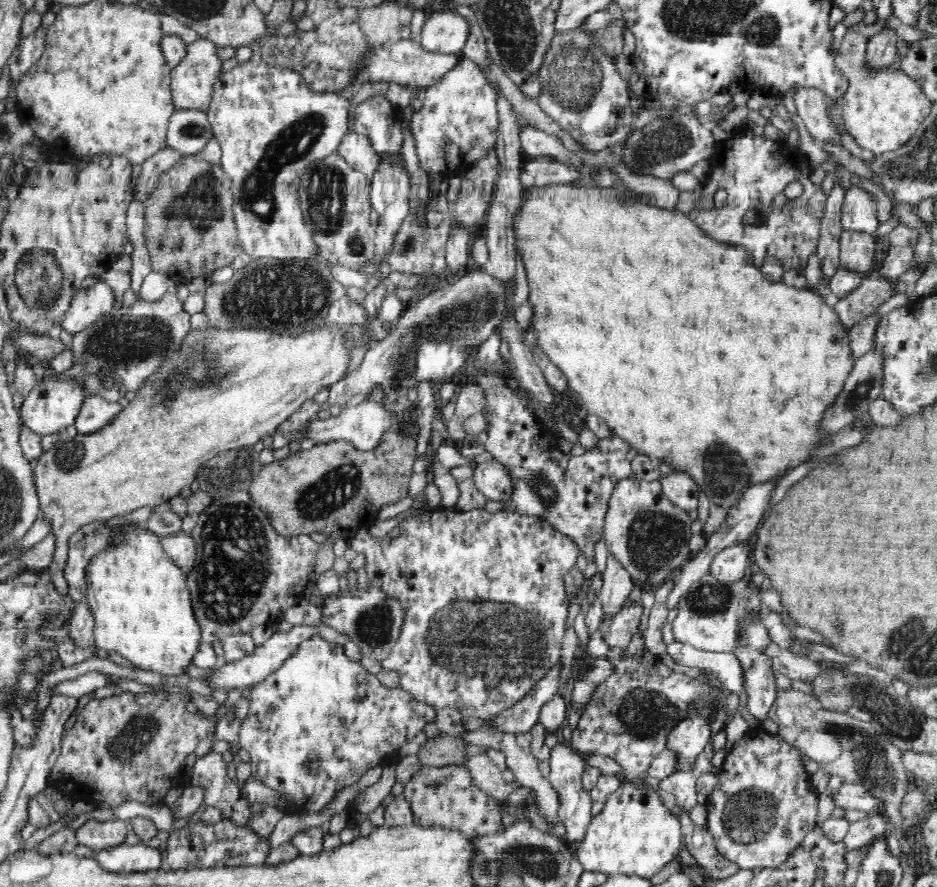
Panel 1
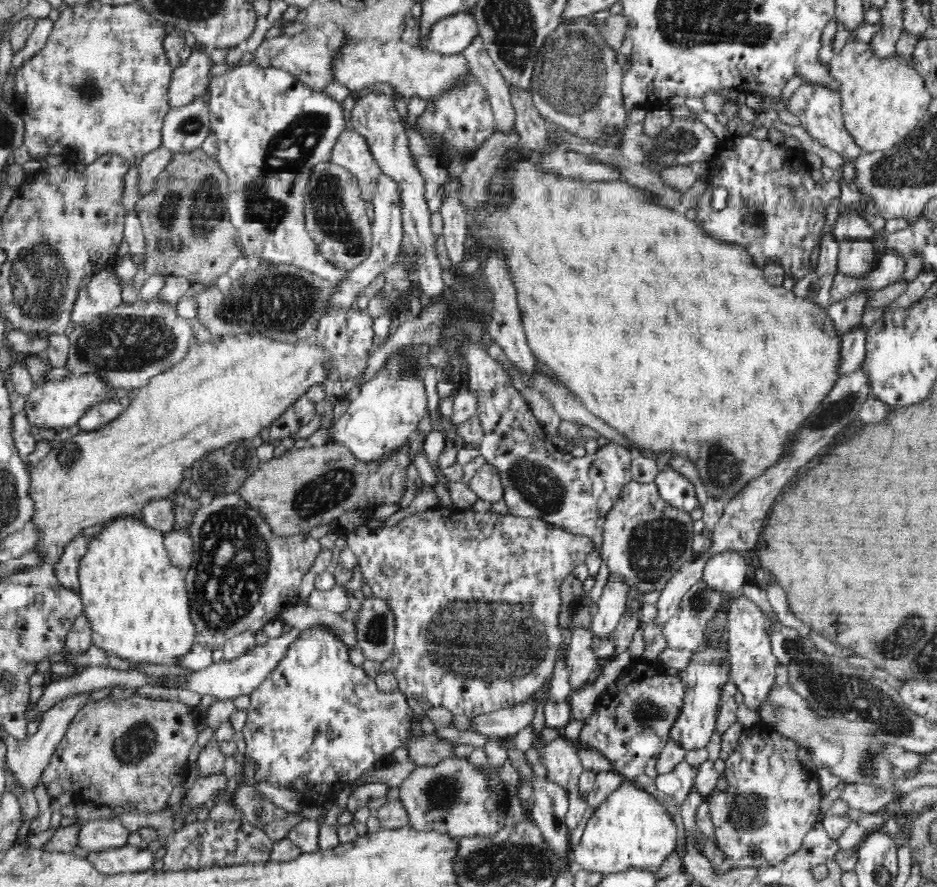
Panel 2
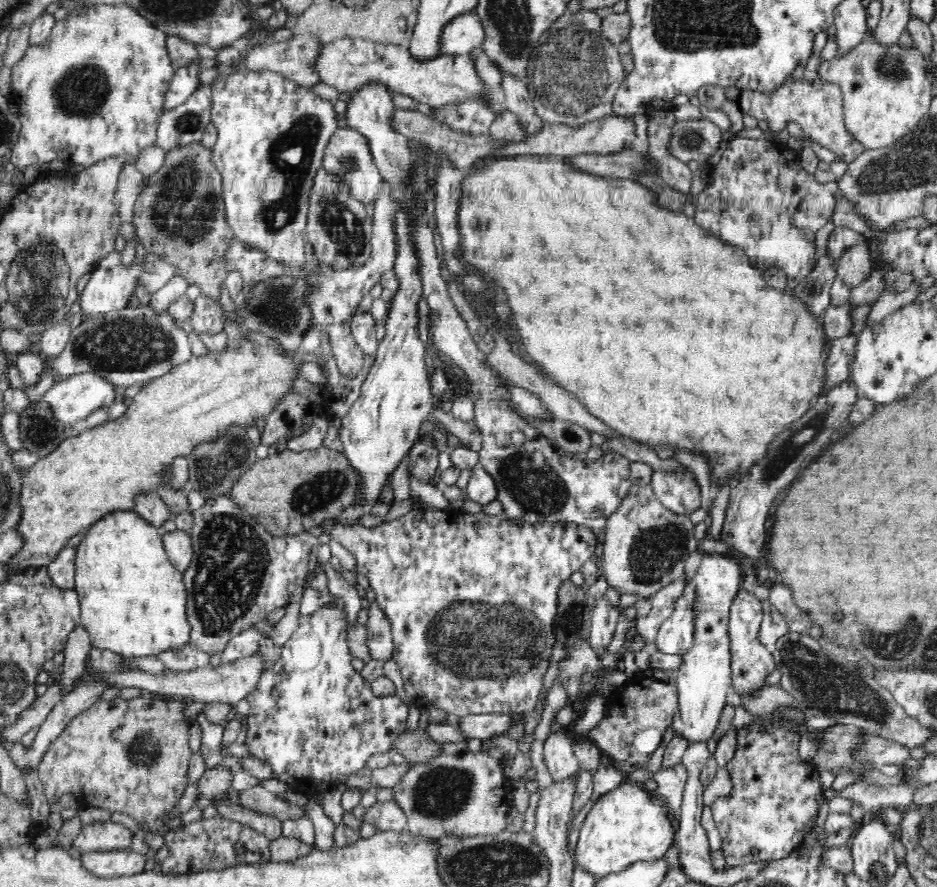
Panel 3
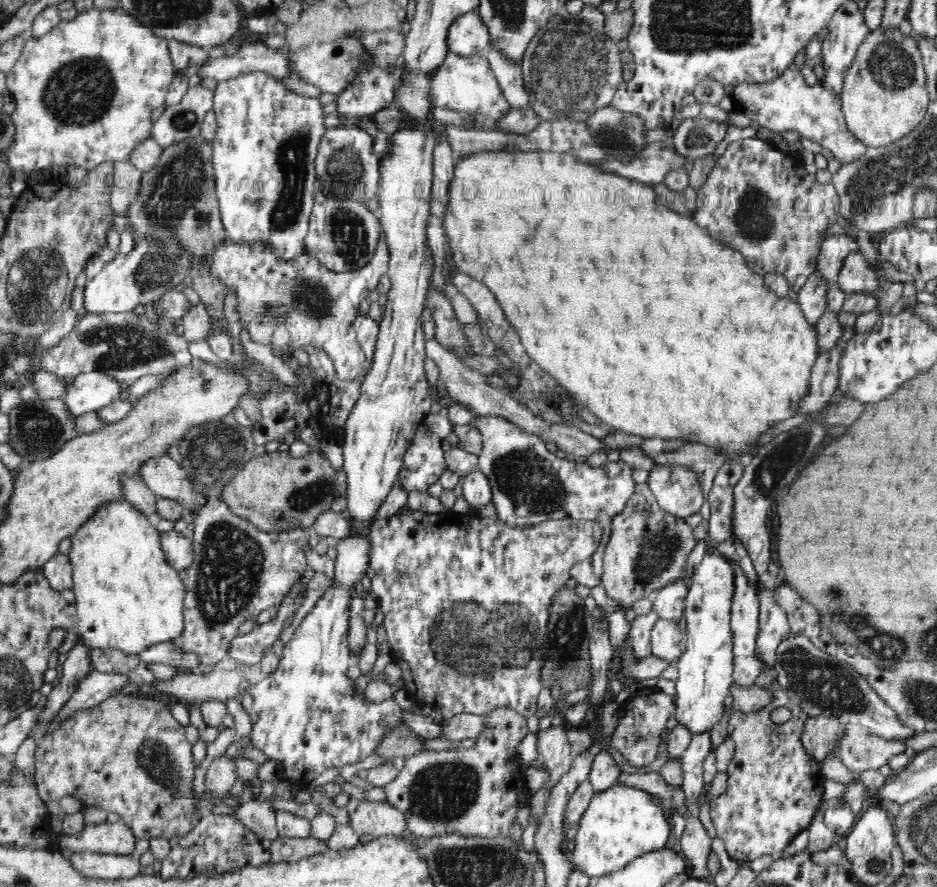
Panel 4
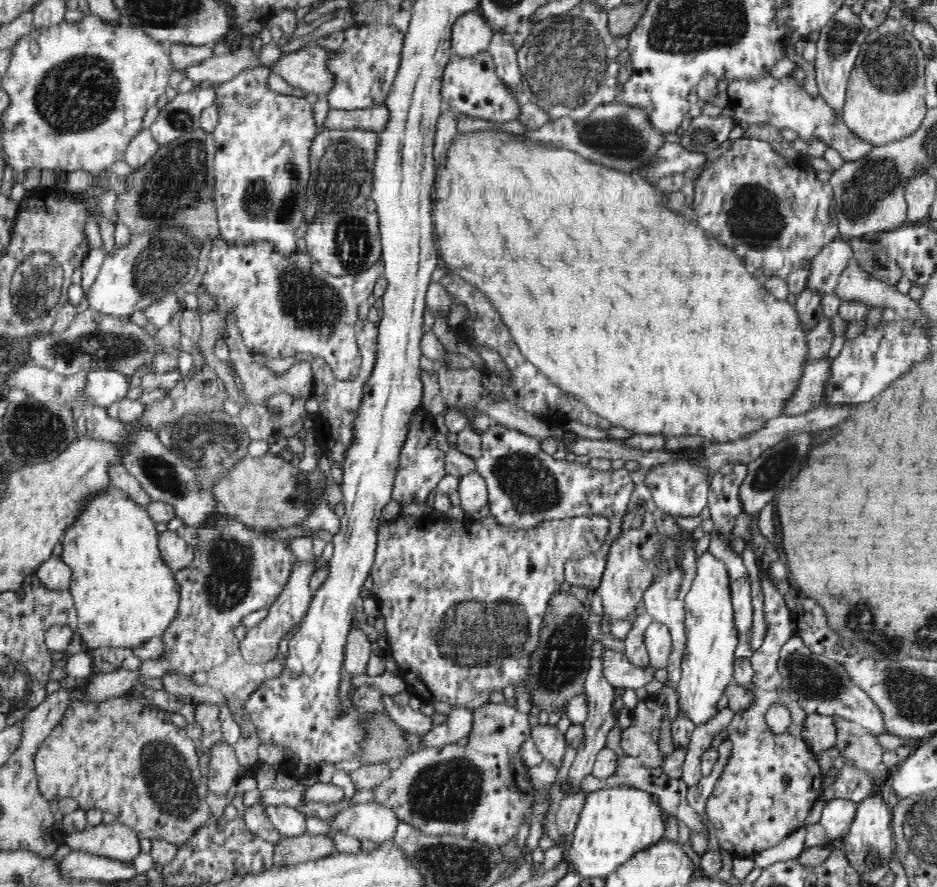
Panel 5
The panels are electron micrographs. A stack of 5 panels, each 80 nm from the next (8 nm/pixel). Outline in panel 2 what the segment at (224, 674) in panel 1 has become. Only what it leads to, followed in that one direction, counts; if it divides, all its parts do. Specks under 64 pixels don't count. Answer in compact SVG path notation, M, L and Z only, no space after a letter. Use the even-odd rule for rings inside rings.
M290 628L288 632L280 634L278 638L270 638L261 644L255 644L253 650L231 661L221 661L214 663L208 668L200 671L192 671L191 674L184 675L185 683L181 686L186 690L204 695L211 695L218 700L225 698L236 699L240 695L250 694L265 678L278 666L278 662L286 656L286 650L290 648L290 644L294 644L302 636L302 631Z

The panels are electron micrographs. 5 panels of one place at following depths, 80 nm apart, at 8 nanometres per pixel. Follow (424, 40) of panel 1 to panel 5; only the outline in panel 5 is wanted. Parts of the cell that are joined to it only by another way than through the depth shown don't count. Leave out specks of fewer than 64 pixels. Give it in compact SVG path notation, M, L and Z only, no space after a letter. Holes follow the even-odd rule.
M476 10L468 12L461 15L452 26L451 52L463 57L485 52L493 36L485 16Z

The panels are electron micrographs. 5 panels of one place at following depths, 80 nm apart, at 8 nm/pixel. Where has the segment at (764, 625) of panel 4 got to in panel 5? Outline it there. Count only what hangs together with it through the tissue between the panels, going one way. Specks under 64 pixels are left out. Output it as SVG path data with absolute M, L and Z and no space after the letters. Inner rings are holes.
M770 570L761 575L763 590L762 610L766 621L766 636L751 656L754 667L753 690L756 702L744 711L733 714L726 733L732 741L732 756L724 773L716 780L714 792L708 798L705 812L716 832L719 844L733 857L752 858L770 848L778 847L792 832L806 824L806 818L822 794L824 773L817 757L808 748L801 735L807 713L794 709L791 723L780 734L774 733L766 723L766 712L774 705L792 705L783 689L777 669L779 650L794 635L790 612L783 594L771 582Z

